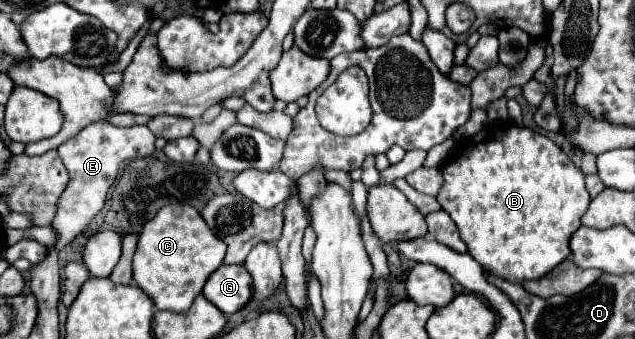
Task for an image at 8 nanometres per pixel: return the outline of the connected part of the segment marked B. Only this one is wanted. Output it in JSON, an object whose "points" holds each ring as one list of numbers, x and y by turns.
{"points":[[511,122,489,124,457,146,441,172,443,186,437,194,437,202,451,214,463,242,469,248,467,252,487,272,521,284,523,280,537,280,545,276,553,270,553,266,569,258,569,234,581,226,581,216,585,214,591,198,585,188,585,174,553,140]]}

